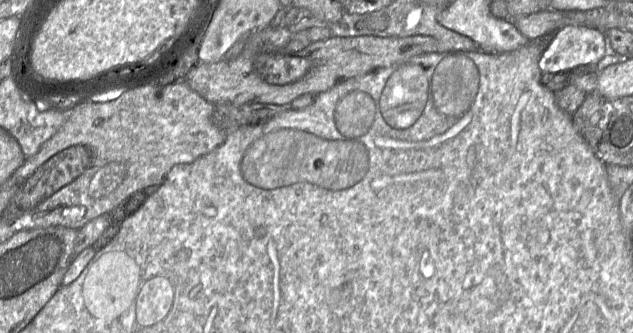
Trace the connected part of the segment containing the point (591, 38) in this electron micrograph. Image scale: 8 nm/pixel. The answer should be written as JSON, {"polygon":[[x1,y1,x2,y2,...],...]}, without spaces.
{"polygon":[[568,25,556,31,539,60,545,73,569,73,585,64,596,64,608,54,608,42,601,30]]}

